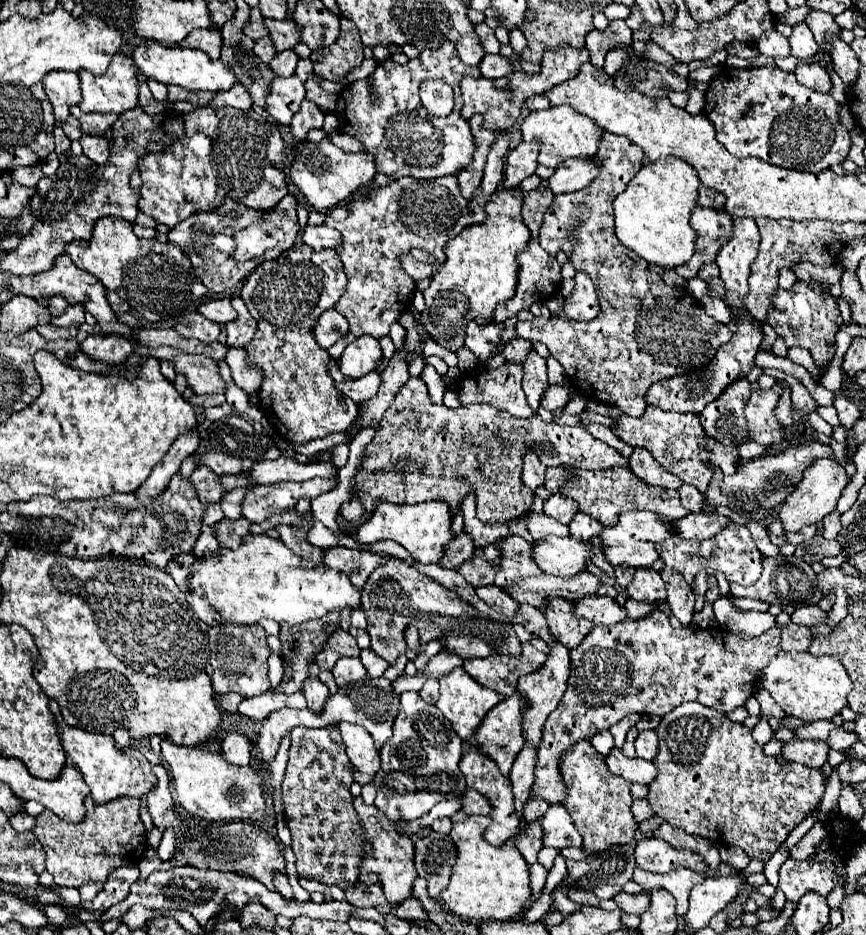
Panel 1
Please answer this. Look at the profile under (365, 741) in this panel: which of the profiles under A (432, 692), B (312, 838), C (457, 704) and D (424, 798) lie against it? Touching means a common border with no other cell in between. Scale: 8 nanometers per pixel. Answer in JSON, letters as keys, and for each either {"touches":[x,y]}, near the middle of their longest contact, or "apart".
{"A":"apart","B":{"touches":[345,752]},"C":"apart","D":{"touches":[380,764]}}

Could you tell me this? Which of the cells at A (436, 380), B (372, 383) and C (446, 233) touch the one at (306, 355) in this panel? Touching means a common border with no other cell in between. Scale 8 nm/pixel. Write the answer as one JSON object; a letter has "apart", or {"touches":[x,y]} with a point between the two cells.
{"A":"apart","B":{"touches":[345,394]},"C":{"touches":[345,275]}}

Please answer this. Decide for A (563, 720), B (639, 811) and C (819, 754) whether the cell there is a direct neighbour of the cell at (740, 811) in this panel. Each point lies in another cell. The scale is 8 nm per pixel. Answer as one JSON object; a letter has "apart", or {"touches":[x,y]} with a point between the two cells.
{"A":{"touches":[699,703]},"B":{"touches":[649,806]},"C":{"touches":[799,763]}}

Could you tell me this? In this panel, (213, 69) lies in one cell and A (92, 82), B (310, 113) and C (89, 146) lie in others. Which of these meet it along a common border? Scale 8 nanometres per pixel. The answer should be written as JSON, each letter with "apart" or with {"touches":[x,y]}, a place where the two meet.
{"A":{"touches":[134,63]},"B":"apart","C":"apart"}

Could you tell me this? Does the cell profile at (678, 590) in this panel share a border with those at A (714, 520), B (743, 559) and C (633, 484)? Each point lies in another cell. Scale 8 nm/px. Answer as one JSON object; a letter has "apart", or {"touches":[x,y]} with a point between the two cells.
{"A":"apart","B":{"touches":[684,579]},"C":"apart"}

